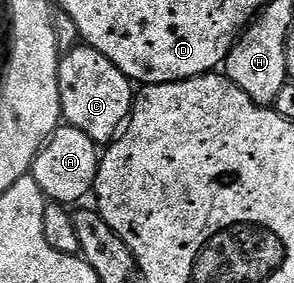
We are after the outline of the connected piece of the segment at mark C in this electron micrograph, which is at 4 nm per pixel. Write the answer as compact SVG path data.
M88 45L72 47L64 52L59 65L59 97L61 114L68 126L87 133L99 145L108 145L117 138L133 112L134 84L118 69Z

